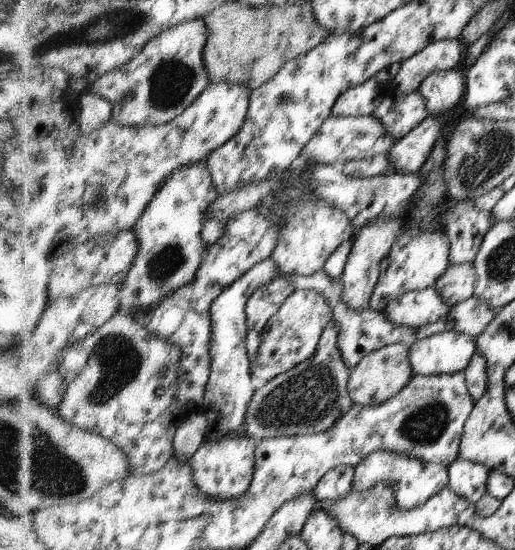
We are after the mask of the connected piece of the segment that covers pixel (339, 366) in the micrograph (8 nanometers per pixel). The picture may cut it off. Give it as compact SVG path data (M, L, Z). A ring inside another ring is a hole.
M332 322L320 337L318 349L311 360L296 365L288 372L274 377L257 390L247 416L247 433L262 439L277 436L298 436L328 430L338 418L344 416L353 402L347 391L352 369L342 360L337 347L339 329Z

